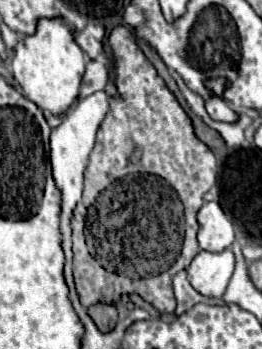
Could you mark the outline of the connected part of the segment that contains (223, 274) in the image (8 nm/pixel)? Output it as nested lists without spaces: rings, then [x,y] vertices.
[[[201,250],[187,266],[187,278],[199,294],[221,298],[229,286],[233,270],[235,256],[231,250],[223,250],[217,254]]]

